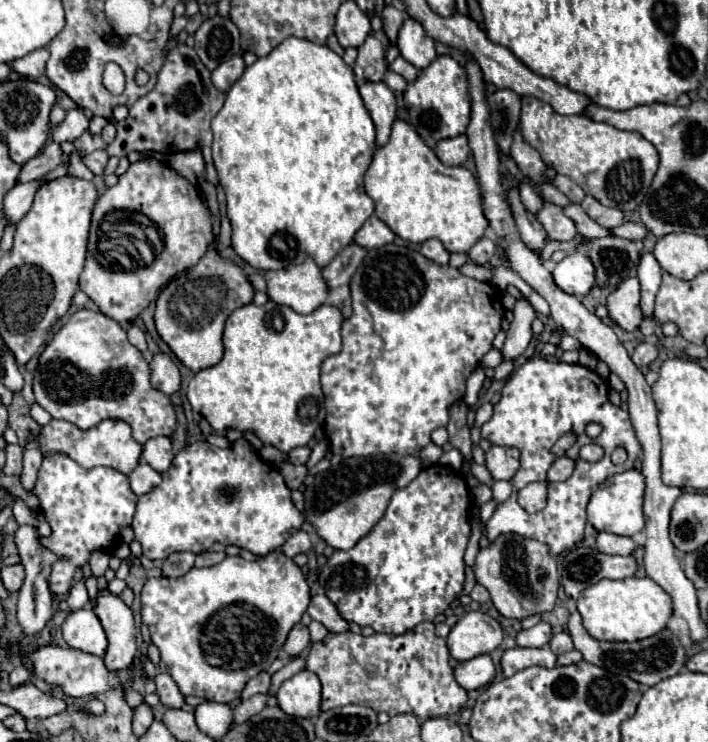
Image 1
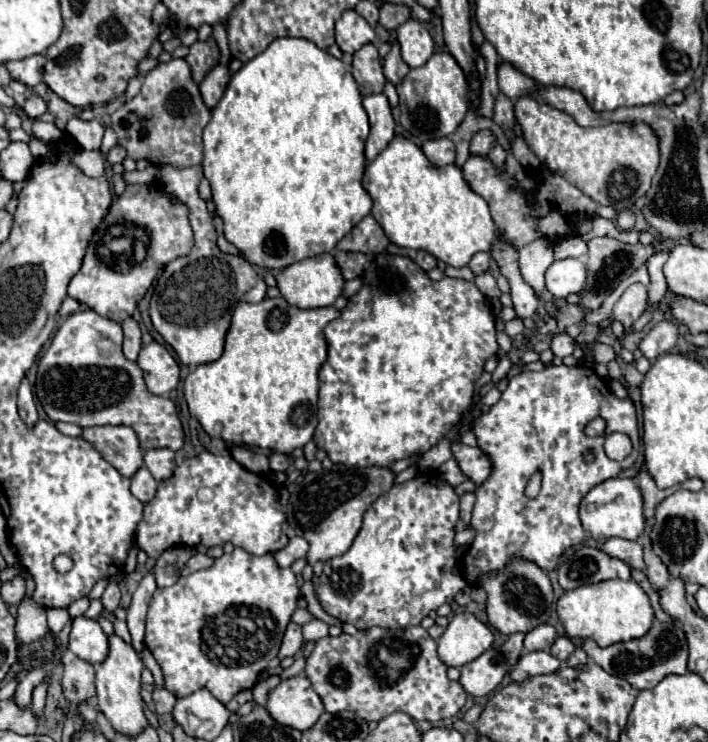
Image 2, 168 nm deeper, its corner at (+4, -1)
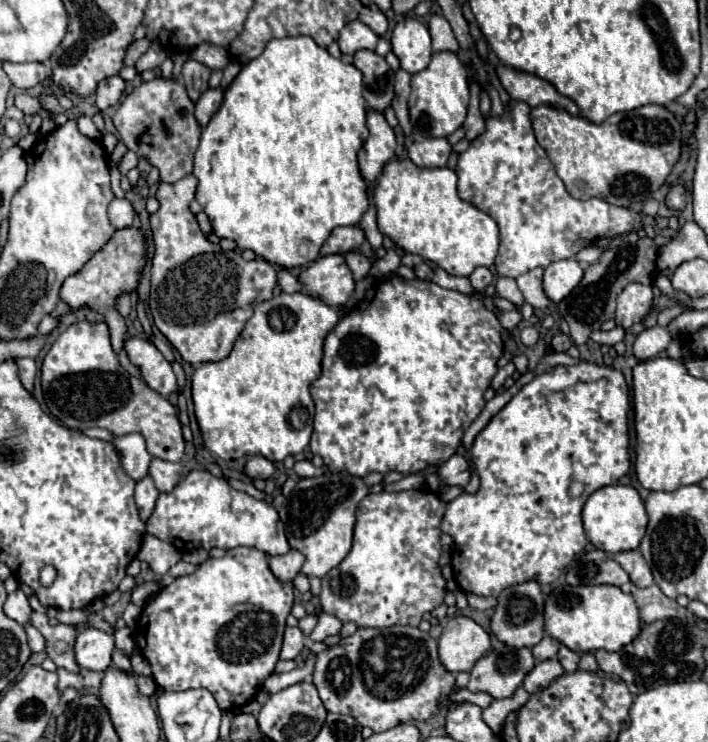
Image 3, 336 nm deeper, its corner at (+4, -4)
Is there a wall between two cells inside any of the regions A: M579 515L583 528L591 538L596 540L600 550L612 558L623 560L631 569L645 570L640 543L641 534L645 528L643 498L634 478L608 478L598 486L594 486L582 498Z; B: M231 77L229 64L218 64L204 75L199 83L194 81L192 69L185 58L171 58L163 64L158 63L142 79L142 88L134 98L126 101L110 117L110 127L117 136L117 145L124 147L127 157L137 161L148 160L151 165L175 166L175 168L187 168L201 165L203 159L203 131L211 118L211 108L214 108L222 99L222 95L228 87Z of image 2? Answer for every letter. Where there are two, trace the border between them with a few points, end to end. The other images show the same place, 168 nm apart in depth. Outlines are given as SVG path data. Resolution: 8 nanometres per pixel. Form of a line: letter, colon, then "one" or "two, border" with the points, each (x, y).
A: two, border (639, 540), (611, 536), (598, 545)
B: two, border (199, 83), (198, 89), (201, 98), (210, 109)

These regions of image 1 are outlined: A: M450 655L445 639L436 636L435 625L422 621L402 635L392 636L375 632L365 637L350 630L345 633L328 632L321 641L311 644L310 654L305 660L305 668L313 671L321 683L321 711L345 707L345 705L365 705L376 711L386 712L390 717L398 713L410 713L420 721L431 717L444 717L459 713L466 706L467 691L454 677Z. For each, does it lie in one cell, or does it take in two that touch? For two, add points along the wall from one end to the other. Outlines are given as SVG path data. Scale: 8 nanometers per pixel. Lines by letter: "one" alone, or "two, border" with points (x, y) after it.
A: one

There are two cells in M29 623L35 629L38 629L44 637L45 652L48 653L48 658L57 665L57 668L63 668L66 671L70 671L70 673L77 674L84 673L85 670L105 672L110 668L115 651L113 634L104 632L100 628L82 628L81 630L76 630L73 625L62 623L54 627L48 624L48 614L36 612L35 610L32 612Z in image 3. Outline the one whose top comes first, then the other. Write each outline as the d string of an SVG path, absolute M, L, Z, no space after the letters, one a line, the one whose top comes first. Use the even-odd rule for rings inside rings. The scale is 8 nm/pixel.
M35 610L32 612L29 623L44 637L45 652L57 668L66 669L70 673L84 673L75 658L75 643L79 630L76 630L73 625L62 623L55 627L51 626L48 624L48 614Z
M82 628L75 643L75 658L84 671L105 672L113 662L115 639L100 628Z

